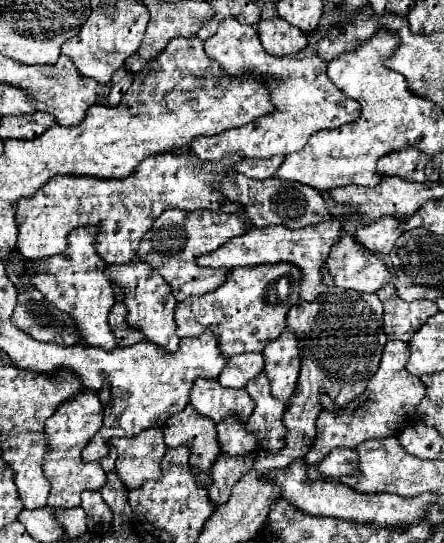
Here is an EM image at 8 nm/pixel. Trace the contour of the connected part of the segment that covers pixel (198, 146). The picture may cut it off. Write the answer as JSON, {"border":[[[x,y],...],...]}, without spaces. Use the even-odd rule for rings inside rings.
{"border":[[[234,17],[220,21],[216,35],[204,41],[204,47],[210,57],[214,57],[228,75],[238,75],[242,69],[252,69],[254,73],[276,77],[278,85],[272,85],[272,101],[276,101],[276,111],[250,121],[244,127],[228,129],[214,137],[198,137],[192,141],[192,151],[204,161],[218,161],[220,157],[238,151],[244,157],[268,159],[274,155],[290,155],[300,151],[312,133],[320,129],[334,129],[344,123],[356,121],[360,115],[360,105],[356,99],[344,97],[340,89],[326,75],[326,61],[315,52],[315,45],[303,58],[297,56],[272,57],[264,51],[258,39],[258,31],[250,25],[238,23]]]}

